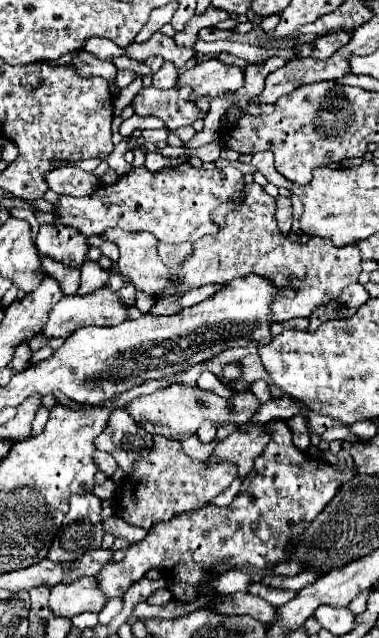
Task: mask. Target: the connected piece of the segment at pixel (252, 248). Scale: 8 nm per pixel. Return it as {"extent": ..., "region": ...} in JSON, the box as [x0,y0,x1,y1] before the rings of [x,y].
{"extent":[175,184,361,322],"region":[[[245,184],[241,210],[233,202],[222,203],[212,212],[212,221],[219,224],[219,232],[203,236],[193,244],[193,254],[179,266],[183,282],[175,284],[175,294],[199,288],[205,282],[231,282],[237,276],[259,274],[273,280],[277,286],[287,282],[299,284],[299,294],[293,300],[277,298],[271,304],[271,320],[285,322],[293,318],[309,318],[313,308],[337,298],[339,292],[355,284],[361,274],[361,254],[355,246],[337,248],[327,238],[313,236],[301,244],[283,236],[275,222],[275,198],[267,196],[259,184]]]}

